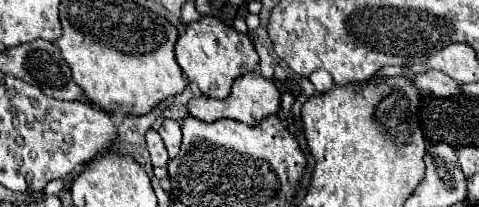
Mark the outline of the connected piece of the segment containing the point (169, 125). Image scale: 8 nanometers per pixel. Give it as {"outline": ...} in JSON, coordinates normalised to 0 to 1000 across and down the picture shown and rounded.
{"outline":[[[342,575],[334,623],[330,623],[338,681],[347,691],[347,720],[355,739],[355,768],[363,768],[372,749],[372,720],[376,720],[376,681],[380,681],[380,652],[376,652],[376,585],[363,585],[363,575]]]}

